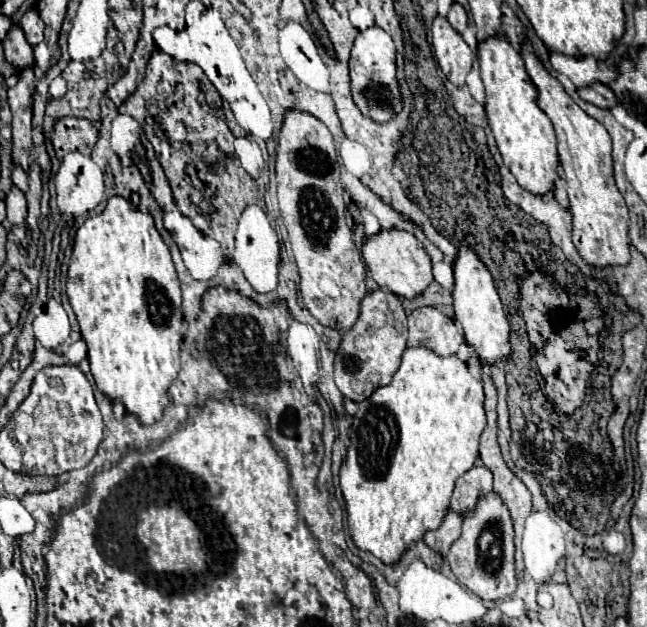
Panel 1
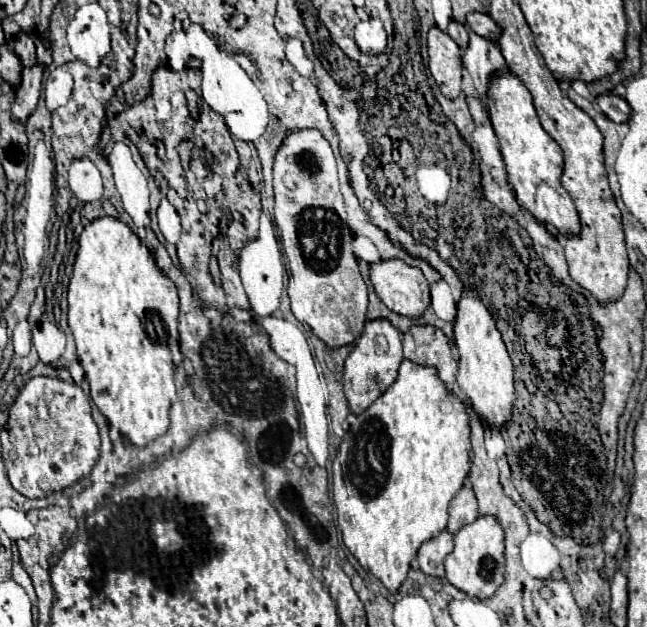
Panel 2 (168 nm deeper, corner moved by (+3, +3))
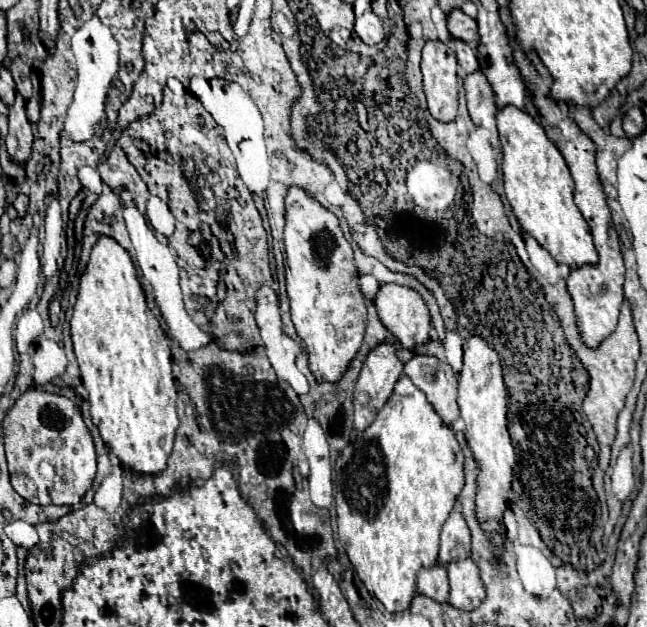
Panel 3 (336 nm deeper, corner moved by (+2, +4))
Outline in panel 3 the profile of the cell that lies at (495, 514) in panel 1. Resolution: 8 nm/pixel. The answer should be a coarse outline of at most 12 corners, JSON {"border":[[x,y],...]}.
{"border":[[472,556],[448,564],[450,598],[462,610],[486,598]]}

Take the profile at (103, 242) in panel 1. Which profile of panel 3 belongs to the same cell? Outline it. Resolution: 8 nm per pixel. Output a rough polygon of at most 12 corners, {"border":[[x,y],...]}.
{"border":[[102,234],[70,332],[92,422],[130,470],[164,470],[172,338]]}

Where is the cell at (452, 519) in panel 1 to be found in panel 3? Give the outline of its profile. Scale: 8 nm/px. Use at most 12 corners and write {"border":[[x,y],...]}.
{"border":[[448,566],[418,572],[418,592],[448,600]]}

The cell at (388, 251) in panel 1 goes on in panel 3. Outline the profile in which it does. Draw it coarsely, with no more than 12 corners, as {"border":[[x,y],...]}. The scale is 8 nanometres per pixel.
{"border":[[396,282],[382,284],[374,304],[402,348],[430,338],[424,298]]}

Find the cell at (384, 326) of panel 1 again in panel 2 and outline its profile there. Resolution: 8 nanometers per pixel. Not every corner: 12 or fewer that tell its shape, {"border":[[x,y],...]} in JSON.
{"border":[[367,321],[345,361],[345,397],[361,415],[397,379],[401,333]]}

